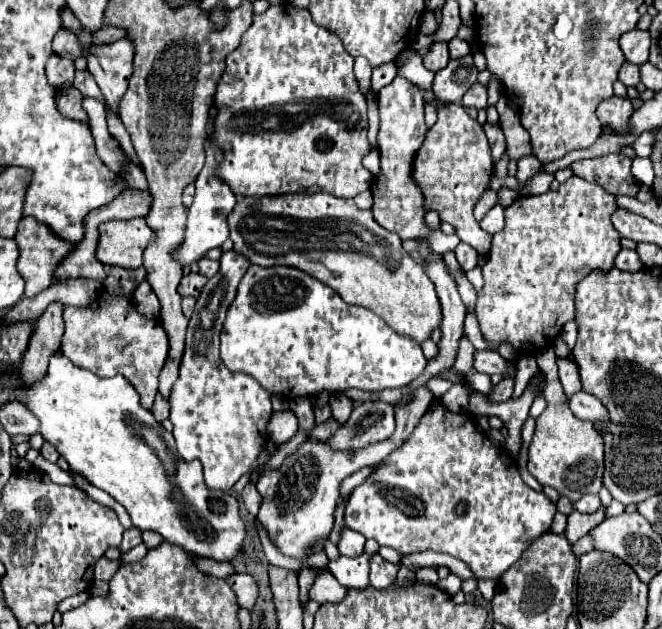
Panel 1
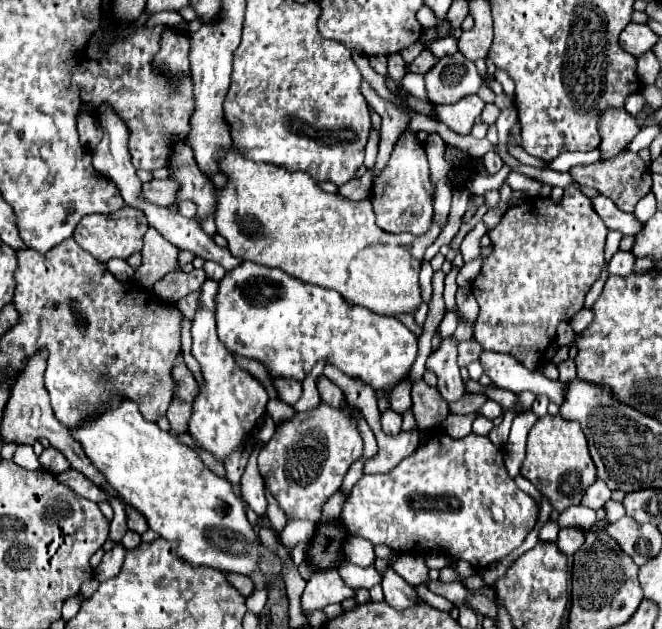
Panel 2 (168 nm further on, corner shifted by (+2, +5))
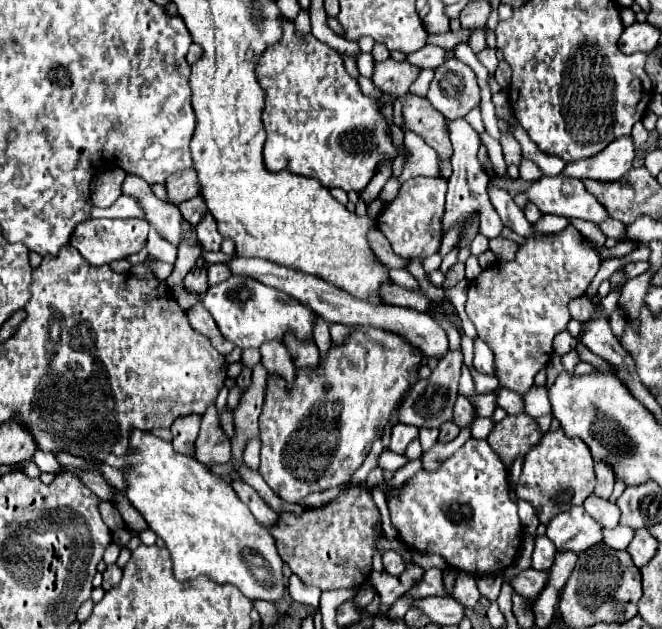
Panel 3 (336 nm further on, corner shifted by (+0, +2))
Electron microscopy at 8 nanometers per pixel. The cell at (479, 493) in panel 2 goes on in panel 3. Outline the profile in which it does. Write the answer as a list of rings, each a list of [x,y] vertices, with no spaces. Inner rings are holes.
[[[470,437],[436,471],[418,471],[386,497],[398,539],[418,553],[436,553],[458,571],[500,573],[514,563],[522,543],[518,507],[508,491],[504,463],[486,439]]]

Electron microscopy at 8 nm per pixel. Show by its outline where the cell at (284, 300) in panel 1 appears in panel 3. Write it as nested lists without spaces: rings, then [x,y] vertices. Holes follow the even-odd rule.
[[[228,277],[224,283],[218,283],[202,295],[202,303],[212,313],[220,333],[224,339],[234,343],[240,349],[260,349],[260,345],[268,341],[284,341],[286,333],[294,333],[298,341],[312,339],[314,325],[318,321],[318,313],[308,305],[262,285],[252,277]]]

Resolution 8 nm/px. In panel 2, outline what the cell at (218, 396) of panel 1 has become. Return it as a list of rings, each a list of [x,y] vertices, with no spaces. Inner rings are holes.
[[[206,280],[202,290],[200,290],[200,308],[196,312],[196,318],[192,320],[192,356],[200,362],[202,366],[202,374],[204,374],[204,390],[200,390],[200,396],[194,400],[194,412],[188,424],[188,434],[208,452],[212,452],[220,462],[226,460],[228,454],[234,452],[234,448],[246,438],[248,432],[252,432],[258,426],[260,416],[266,412],[266,402],[268,402],[268,394],[264,390],[264,386],[252,378],[246,370],[242,370],[236,362],[234,356],[226,350],[226,346],[222,346],[222,342],[216,336],[216,316],[214,316],[214,298],[218,292],[218,282],[214,280]]]

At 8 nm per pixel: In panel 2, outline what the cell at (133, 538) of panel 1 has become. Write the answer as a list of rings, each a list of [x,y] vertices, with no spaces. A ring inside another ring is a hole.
[[[116,544],[110,552],[104,554],[100,566],[94,570],[94,578],[98,578],[100,582],[104,582],[108,578],[114,578],[120,572],[120,568],[122,568],[124,554],[126,554],[126,550],[120,544]]]

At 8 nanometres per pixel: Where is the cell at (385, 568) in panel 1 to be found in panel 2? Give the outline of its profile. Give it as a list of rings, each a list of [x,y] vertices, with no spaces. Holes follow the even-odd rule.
[[[388,568],[382,576],[382,590],[384,590],[384,602],[388,602],[394,608],[410,608],[418,602],[424,602],[414,586],[404,582],[392,568]]]

